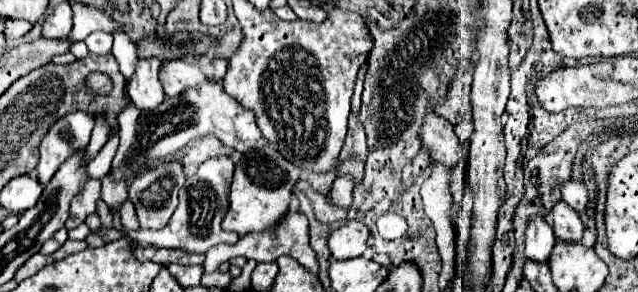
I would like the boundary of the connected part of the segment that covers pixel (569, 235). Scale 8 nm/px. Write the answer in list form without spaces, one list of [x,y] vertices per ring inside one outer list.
[[[559,202],[553,212],[551,212],[551,224],[555,230],[555,236],[563,242],[581,242],[583,232],[585,232],[585,224],[581,220],[581,216],[567,206],[565,202]]]

